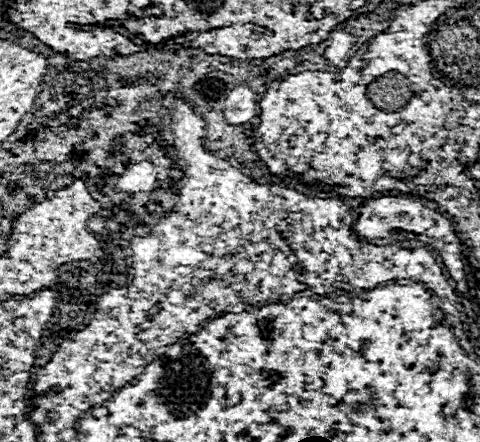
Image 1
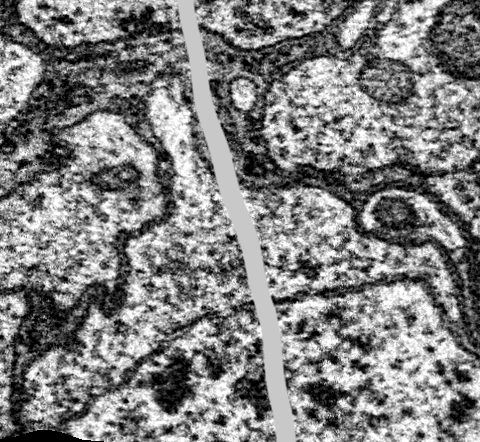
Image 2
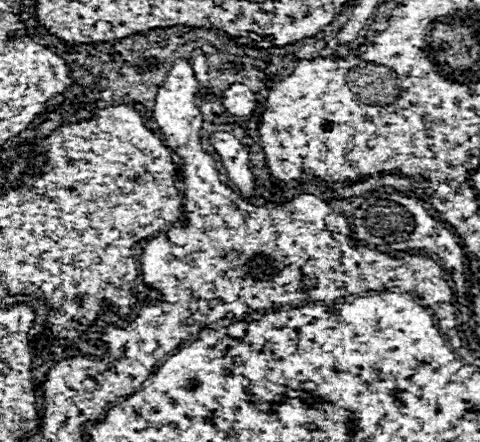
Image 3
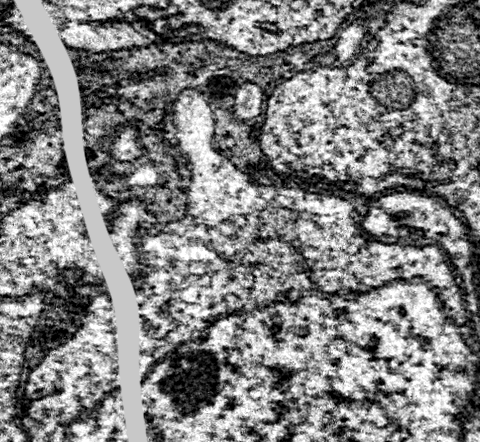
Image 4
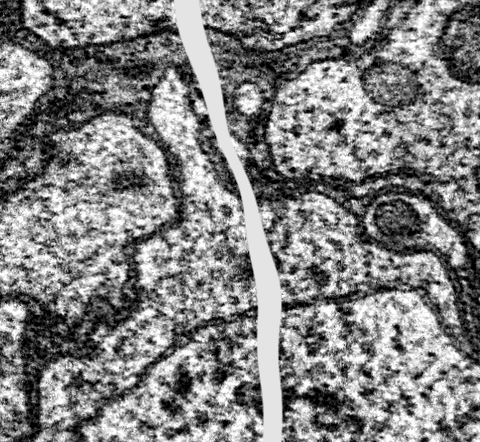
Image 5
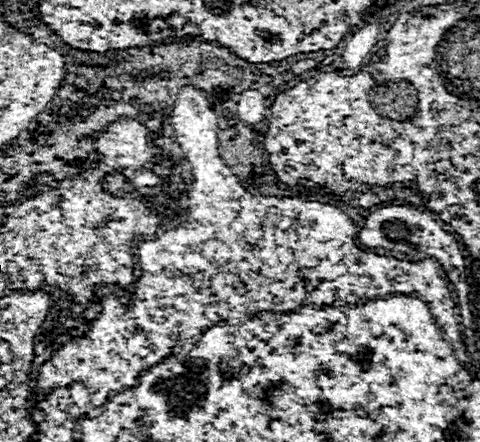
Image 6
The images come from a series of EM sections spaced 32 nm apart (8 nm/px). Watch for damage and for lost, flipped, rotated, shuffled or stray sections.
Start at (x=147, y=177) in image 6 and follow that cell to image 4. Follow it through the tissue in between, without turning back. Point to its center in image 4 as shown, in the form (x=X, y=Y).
(x=148, y=176)

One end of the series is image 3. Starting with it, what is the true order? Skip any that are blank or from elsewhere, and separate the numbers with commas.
3, 5, 2, 6, 4, 1

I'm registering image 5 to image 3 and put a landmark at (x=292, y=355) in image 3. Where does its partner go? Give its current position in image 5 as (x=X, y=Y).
(x=302, y=353)

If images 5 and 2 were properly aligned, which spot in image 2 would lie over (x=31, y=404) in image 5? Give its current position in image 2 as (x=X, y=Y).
(x=16, y=401)

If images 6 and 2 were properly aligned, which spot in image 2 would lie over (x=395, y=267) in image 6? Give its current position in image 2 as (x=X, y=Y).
(x=396, y=250)

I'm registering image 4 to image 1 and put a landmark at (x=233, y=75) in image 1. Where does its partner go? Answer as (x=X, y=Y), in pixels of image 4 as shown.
(x=242, y=72)

